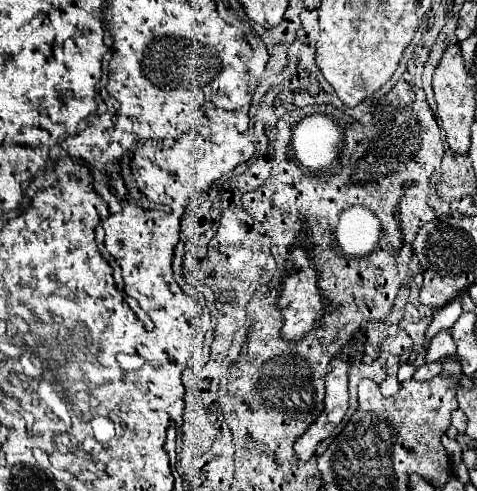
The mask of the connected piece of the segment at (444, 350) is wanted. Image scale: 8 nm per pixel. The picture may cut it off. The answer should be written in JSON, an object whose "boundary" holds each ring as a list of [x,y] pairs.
{"boundary":[[[451,329],[436,334],[431,339],[427,352],[426,363],[434,362],[444,356],[454,354],[456,352],[456,345],[451,335]]]}

